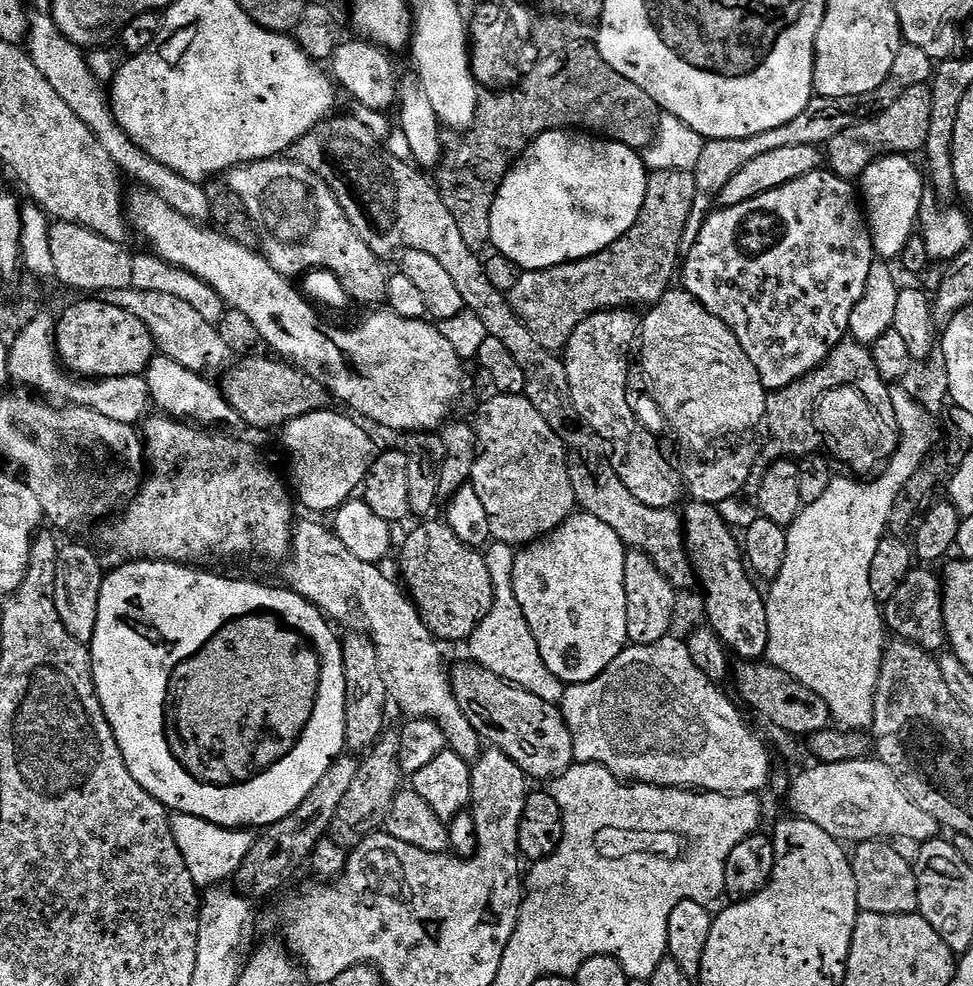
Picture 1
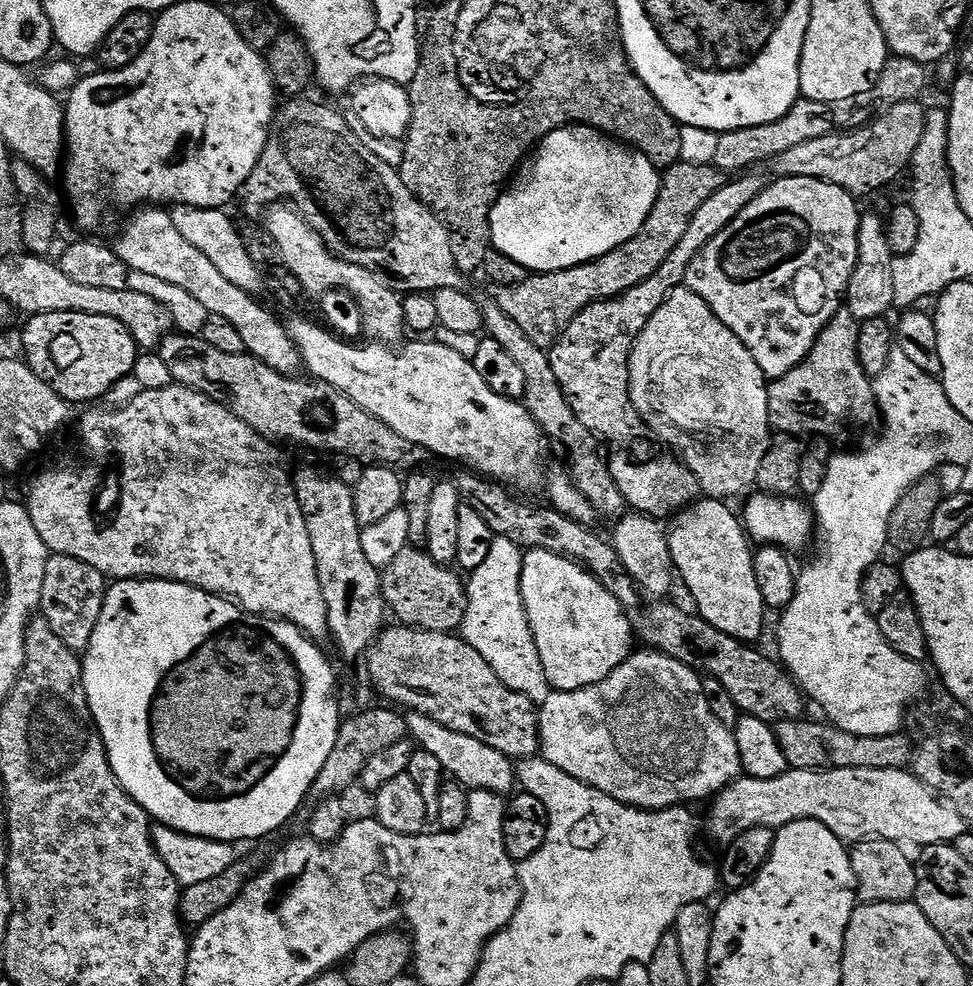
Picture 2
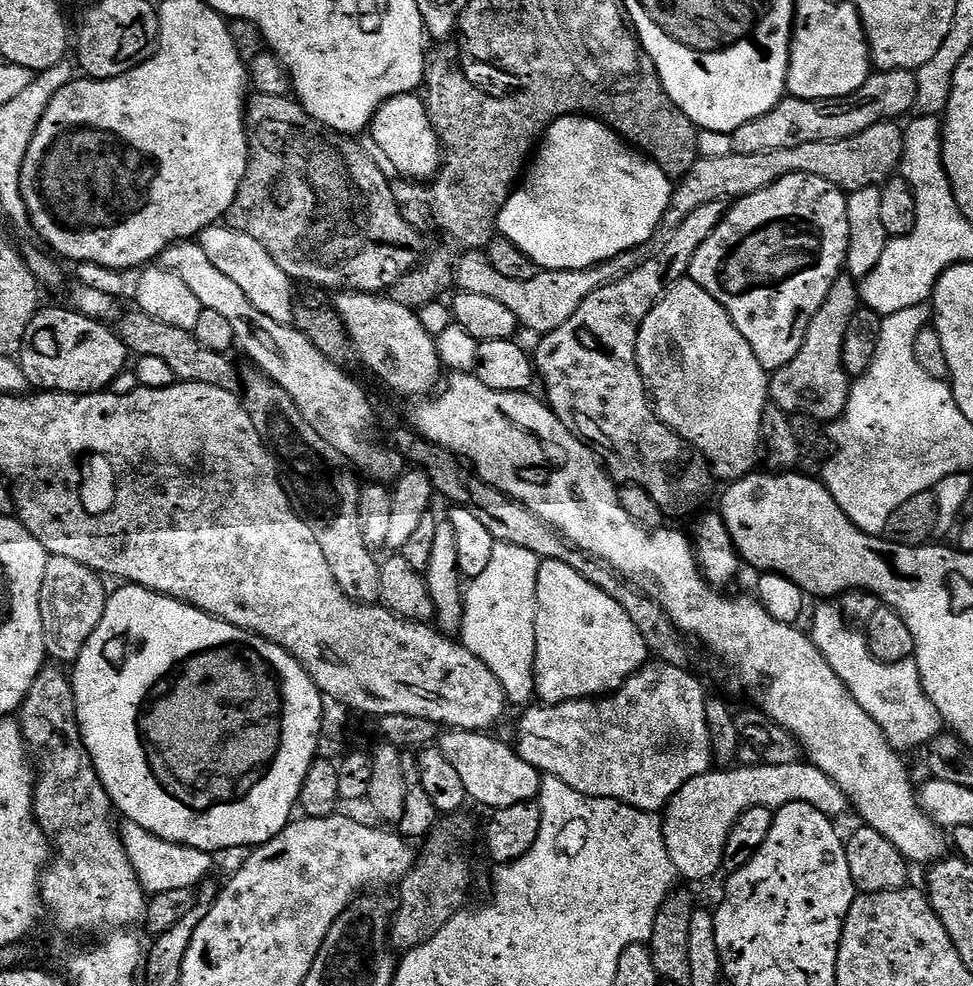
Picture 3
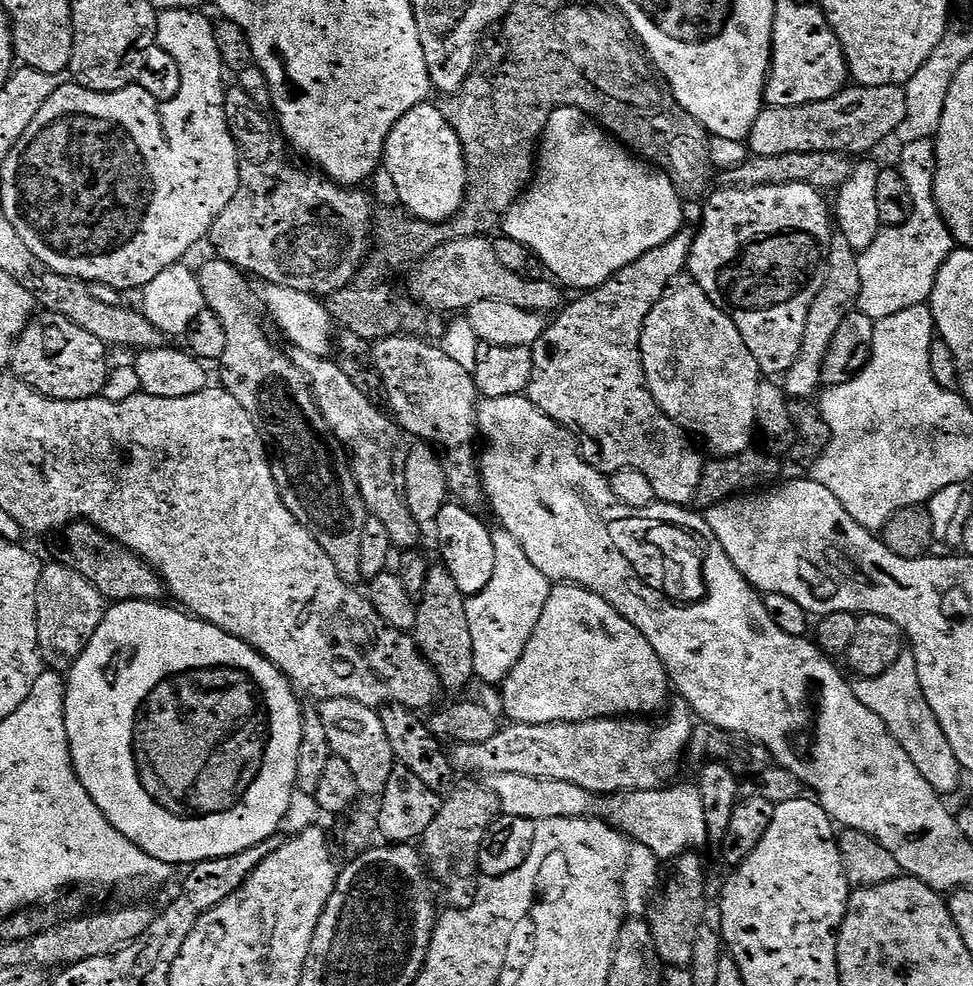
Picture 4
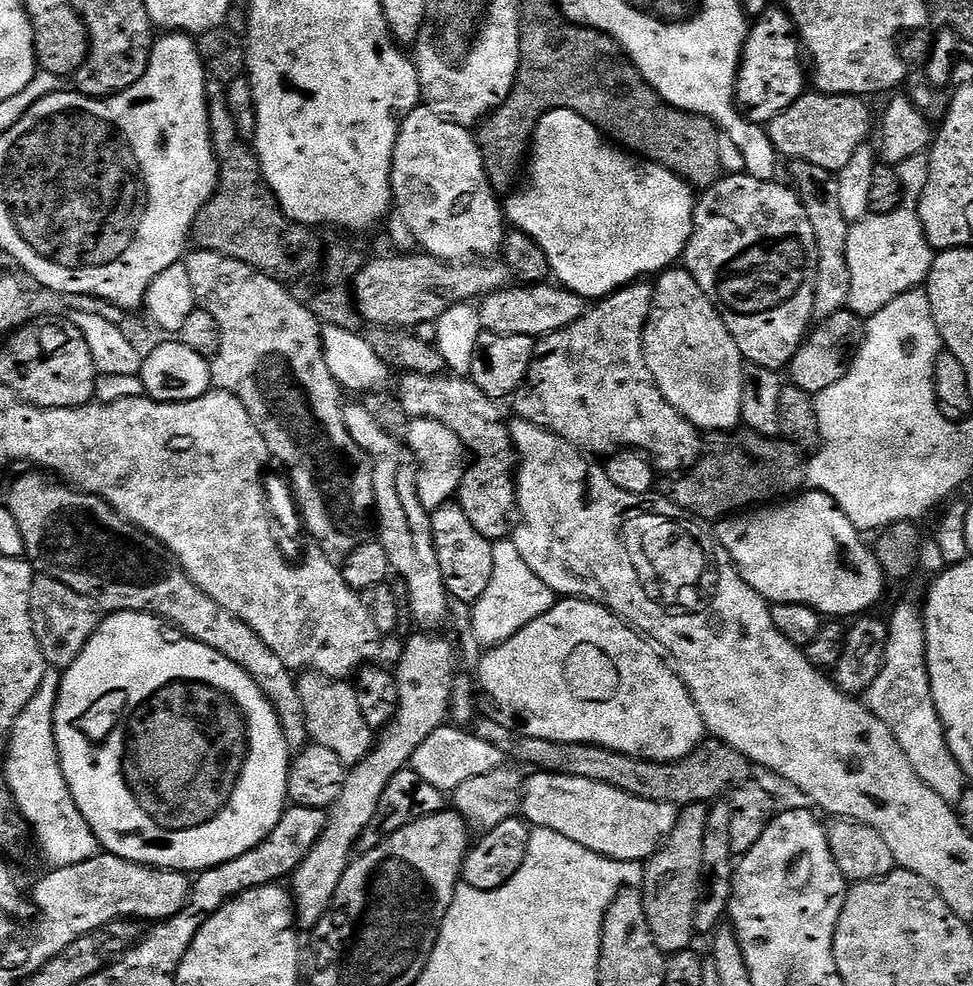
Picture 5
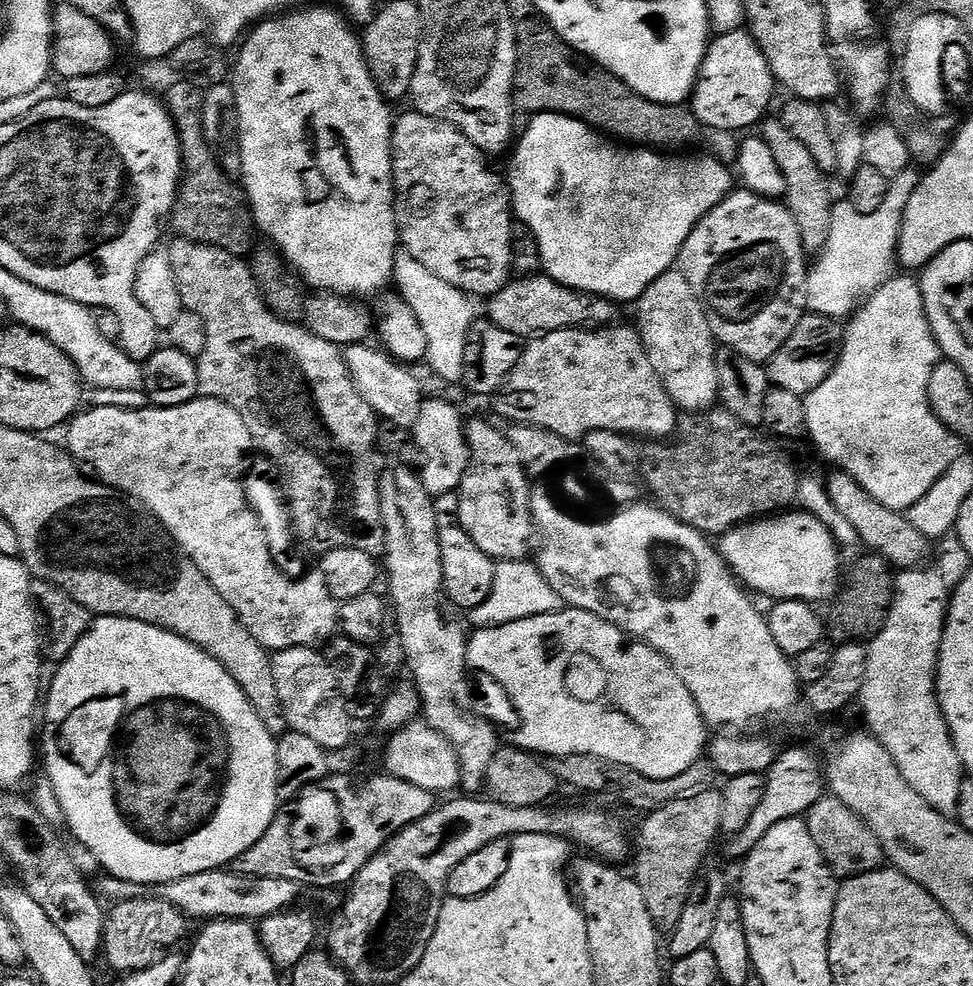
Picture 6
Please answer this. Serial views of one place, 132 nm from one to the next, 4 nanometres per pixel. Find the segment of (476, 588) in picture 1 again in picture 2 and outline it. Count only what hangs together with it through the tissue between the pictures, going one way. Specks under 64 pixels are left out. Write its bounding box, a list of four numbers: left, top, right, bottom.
[380,547,468,633]

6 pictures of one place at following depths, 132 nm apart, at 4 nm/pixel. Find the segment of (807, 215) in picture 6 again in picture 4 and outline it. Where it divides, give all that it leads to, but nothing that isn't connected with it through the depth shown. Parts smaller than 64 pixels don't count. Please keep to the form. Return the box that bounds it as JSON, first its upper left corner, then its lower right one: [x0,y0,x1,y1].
[782,234,862,400]

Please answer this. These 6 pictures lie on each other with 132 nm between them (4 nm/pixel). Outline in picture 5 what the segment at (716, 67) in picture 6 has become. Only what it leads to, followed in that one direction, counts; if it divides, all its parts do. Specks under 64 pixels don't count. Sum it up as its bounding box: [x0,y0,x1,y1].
[735,6,806,125]

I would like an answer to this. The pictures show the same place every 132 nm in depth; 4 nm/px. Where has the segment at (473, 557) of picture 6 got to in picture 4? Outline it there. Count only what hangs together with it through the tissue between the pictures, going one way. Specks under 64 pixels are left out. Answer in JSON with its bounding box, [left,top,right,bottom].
[434,502,494,598]

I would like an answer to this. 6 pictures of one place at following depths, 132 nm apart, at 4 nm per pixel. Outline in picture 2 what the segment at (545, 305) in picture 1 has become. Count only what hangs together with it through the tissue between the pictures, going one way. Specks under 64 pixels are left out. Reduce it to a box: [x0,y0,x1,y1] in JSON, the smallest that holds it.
[490,164,726,350]

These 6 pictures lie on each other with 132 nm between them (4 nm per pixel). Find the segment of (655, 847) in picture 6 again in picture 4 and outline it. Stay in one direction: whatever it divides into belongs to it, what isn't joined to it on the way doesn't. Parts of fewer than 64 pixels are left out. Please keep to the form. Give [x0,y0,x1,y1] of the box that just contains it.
[646,851,708,968]

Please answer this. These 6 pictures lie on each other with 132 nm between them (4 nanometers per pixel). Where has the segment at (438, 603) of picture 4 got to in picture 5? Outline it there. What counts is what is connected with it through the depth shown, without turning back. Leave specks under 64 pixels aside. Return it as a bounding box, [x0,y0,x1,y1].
[290,634,456,930]

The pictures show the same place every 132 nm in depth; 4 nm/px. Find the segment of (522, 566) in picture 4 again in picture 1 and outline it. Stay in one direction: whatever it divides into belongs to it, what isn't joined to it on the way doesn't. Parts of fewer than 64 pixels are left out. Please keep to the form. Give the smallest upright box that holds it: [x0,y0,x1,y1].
[466,542,565,705]

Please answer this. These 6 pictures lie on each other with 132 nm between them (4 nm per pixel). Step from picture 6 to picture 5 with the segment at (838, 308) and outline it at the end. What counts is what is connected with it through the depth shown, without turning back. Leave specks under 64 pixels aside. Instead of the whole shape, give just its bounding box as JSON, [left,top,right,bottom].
[846,156,934,318]

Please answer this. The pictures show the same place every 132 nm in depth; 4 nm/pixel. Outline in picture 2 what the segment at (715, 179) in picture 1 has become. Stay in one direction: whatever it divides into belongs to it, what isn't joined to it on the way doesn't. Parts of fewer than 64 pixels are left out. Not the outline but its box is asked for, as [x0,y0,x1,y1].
[714,98,837,174]

